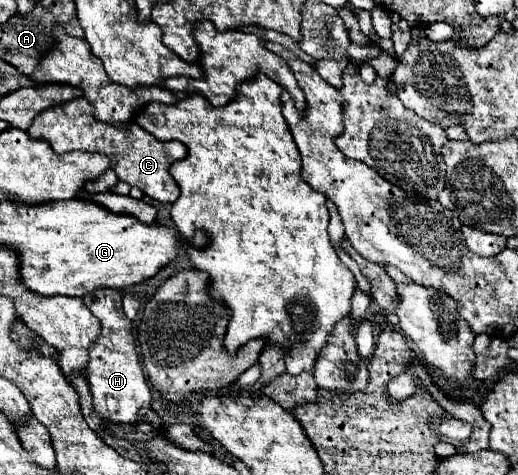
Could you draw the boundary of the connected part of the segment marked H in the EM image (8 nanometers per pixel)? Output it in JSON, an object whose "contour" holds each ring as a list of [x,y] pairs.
{"contour":[[[97,289],[83,297],[91,313],[101,321],[101,335],[91,349],[87,381],[93,395],[93,409],[109,423],[137,423],[143,407],[151,407],[151,389],[145,381],[137,351],[131,319],[123,313],[121,293],[115,289]]]}

